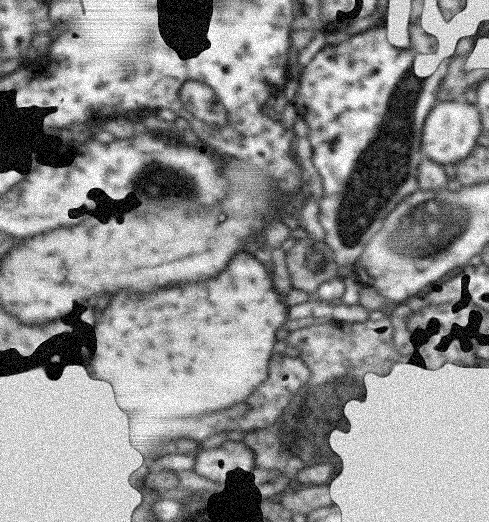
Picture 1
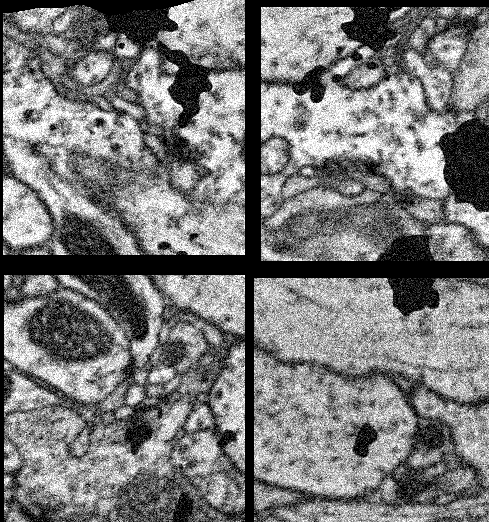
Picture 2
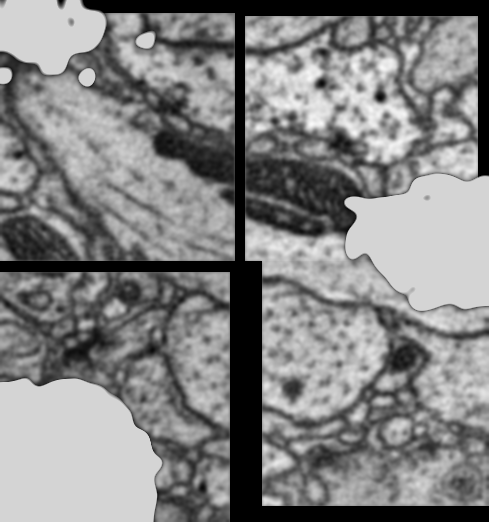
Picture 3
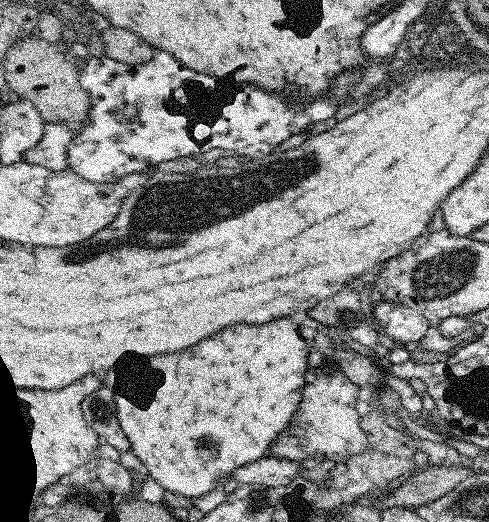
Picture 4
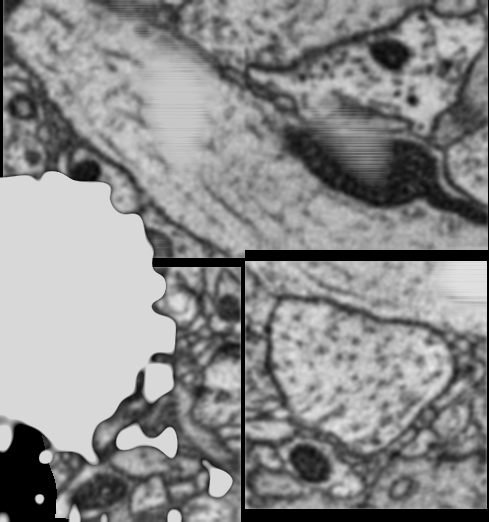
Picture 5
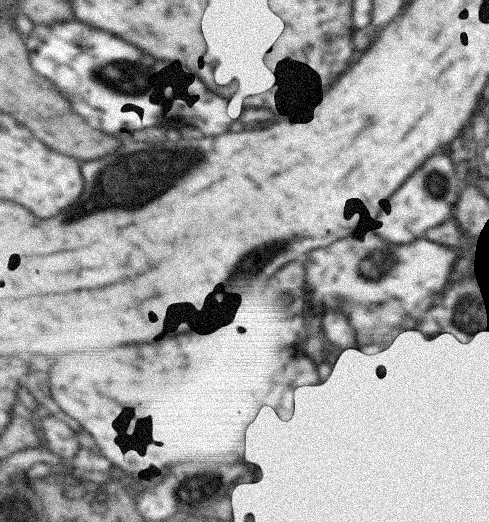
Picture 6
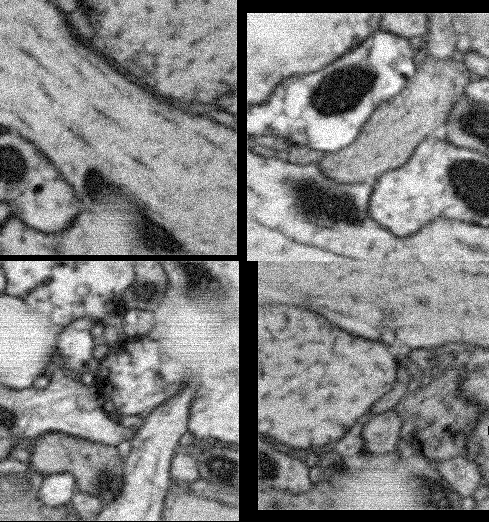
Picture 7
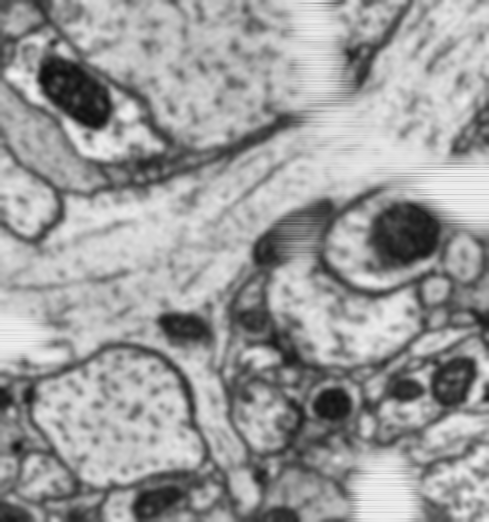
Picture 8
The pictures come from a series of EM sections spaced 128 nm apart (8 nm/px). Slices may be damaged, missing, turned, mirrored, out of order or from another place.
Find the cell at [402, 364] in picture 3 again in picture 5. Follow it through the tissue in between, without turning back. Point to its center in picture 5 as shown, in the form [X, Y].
[470, 371]

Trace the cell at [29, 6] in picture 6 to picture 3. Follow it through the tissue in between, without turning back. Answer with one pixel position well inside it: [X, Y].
[357, 30]

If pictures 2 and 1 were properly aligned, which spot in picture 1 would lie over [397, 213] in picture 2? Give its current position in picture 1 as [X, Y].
[88, 158]

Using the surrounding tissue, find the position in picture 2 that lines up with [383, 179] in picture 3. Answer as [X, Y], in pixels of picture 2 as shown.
[434, 214]

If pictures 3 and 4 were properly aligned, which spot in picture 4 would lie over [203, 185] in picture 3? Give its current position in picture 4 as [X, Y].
[282, 205]

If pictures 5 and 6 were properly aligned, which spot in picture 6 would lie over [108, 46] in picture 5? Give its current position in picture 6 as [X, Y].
[423, 44]

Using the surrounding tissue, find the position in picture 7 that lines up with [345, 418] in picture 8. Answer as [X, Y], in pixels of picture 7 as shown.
[57, 371]

